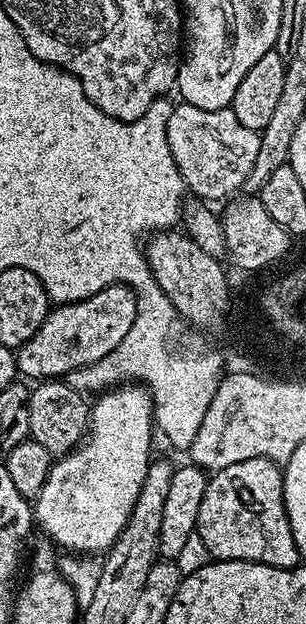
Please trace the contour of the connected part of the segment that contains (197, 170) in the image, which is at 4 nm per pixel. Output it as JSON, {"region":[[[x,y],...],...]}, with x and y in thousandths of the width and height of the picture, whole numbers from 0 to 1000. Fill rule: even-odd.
{"region":[[[592,163],[569,168],[559,192],[546,192],[546,231],[559,231],[559,250],[572,250],[572,263],[598,276],[614,309],[631,314],[699,311],[709,317],[745,319],[771,313],[797,300],[820,269],[833,269],[850,229],[850,213],[781,199],[781,186],[768,186],[755,173],[680,176]]]}

